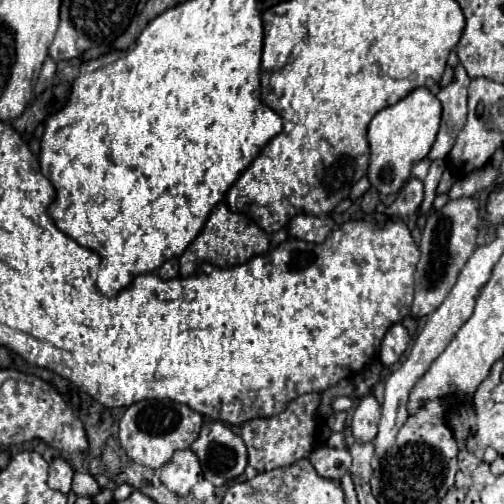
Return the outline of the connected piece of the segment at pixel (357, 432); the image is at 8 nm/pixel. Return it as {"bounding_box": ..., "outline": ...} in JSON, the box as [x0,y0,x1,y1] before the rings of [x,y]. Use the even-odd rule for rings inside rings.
{"bounding_box":[350,394,381,441],"outline":[[[368,394],[358,403],[358,407],[352,413],[350,429],[356,441],[374,441],[376,431],[378,431],[378,421],[380,421],[381,405],[373,394]]]}

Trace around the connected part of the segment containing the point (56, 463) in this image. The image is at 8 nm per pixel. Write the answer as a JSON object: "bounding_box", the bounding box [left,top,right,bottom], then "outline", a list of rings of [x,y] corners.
{"bounding_box":[48,457,72,493],"outline":[[[54,457],[50,461],[50,469],[48,469],[48,487],[60,491],[60,493],[68,493],[72,489],[72,467],[66,459],[62,457]]]}

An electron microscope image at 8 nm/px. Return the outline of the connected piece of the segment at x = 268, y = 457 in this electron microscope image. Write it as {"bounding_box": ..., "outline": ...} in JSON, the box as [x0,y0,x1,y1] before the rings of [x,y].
{"bounding_box":[242,393,320,473],"outline":[[[308,393],[294,399],[286,411],[268,419],[252,419],[242,425],[242,439],[248,447],[248,461],[258,473],[272,471],[278,467],[288,467],[302,457],[308,457],[316,441],[316,407],[320,395]]]}

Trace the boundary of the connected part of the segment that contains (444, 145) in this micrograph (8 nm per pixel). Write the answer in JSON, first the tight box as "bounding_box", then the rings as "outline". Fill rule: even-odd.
{"bounding_box":[428,65,470,161],"outline":[[[458,65],[454,69],[454,81],[450,85],[446,85],[444,89],[440,89],[440,93],[436,95],[438,101],[442,103],[442,123],[440,123],[438,137],[428,153],[430,161],[444,159],[450,153],[450,149],[456,141],[456,135],[460,133],[460,129],[466,123],[468,83],[470,83],[470,77],[466,75],[464,67]]]}

